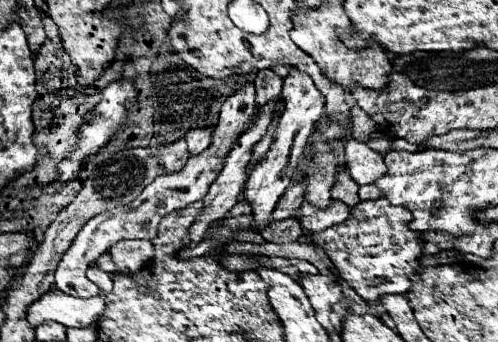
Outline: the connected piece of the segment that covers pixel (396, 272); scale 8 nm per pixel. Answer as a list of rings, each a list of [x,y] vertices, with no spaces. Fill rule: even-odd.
[[[385,197],[375,201],[361,201],[351,207],[351,215],[321,233],[313,235],[313,243],[319,245],[331,259],[341,279],[357,291],[365,301],[379,301],[383,295],[407,295],[411,291],[409,277],[415,277],[421,269],[423,239],[421,233],[407,227],[411,211],[389,203]]]

